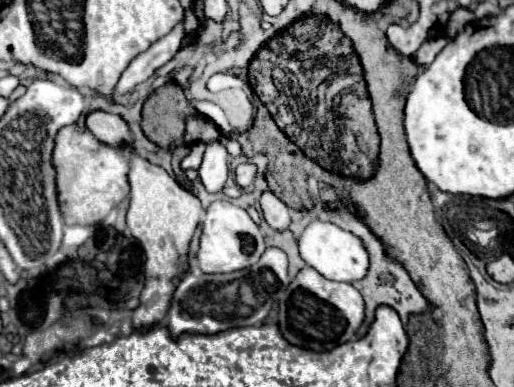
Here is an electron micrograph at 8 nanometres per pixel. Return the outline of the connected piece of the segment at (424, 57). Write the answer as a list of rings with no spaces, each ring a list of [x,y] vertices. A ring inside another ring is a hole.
[[[433,38],[433,40],[427,40],[427,42],[417,50],[417,64],[427,66],[429,62],[433,62],[435,56],[445,48],[445,44],[447,44],[447,38]]]

